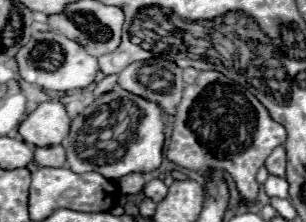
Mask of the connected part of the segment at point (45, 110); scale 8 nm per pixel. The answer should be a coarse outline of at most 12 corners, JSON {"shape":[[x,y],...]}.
{"shape":[[40,104],[18,128],[32,146],[56,146],[70,130],[66,108]]}

